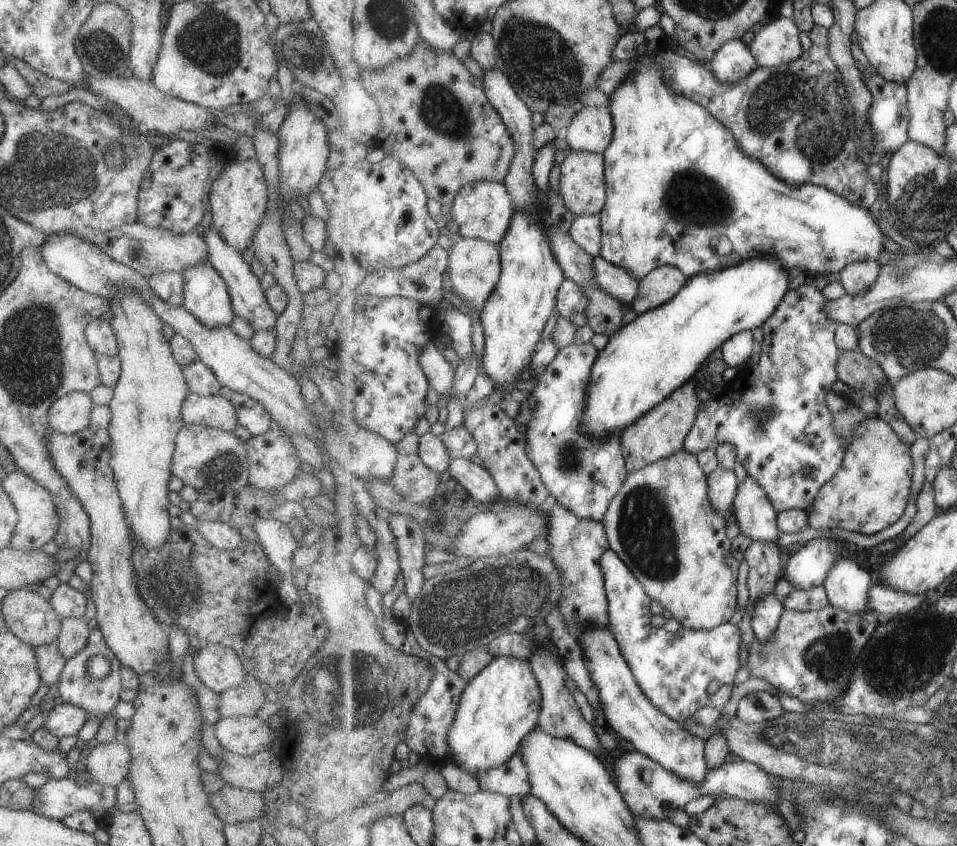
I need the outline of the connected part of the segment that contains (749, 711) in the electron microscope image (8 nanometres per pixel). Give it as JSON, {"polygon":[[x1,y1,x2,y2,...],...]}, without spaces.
{"polygon":[[765,691,751,692,739,702,737,715,743,722,761,724,767,720,777,720,785,714,781,699]]}

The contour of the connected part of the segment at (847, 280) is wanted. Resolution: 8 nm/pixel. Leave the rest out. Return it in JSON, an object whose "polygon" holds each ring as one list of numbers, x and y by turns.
{"polygon":[[873,260,850,262,840,272,840,282,845,292,853,296,869,292,879,278,881,266,879,262]]}

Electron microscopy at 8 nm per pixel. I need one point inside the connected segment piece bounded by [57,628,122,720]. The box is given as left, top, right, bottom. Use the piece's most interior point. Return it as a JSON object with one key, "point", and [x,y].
{"point":[97,696]}

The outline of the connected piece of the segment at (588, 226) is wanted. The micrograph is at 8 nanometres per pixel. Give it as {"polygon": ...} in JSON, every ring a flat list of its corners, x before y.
{"polygon":[[600,214,581,215,570,226,573,240,591,256,599,257,602,248,602,220]]}

